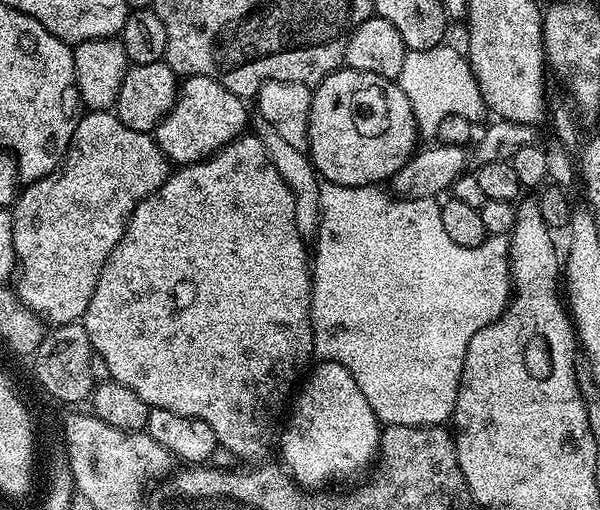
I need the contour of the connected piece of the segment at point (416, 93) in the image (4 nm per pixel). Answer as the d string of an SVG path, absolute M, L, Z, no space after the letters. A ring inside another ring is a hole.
M448 42L440 43L433 49L409 50L406 62L402 62L402 70L398 83L402 94L410 102L414 110L416 126L421 137L435 137L442 118L465 116L467 120L479 122L486 113L484 96L472 68L468 65L468 57L463 51L451 48Z

